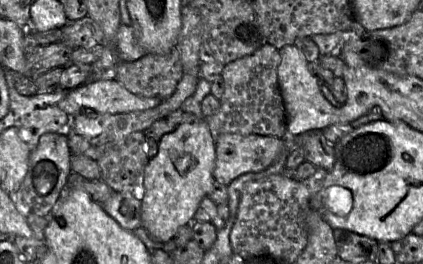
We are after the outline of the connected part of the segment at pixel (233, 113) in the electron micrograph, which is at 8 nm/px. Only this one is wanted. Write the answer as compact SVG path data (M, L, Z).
M264 44L254 53L224 66L222 71L224 93L220 98L220 108L215 114L205 117L200 103L189 97L164 119L177 126L204 120L214 137L220 134L236 133L284 138L288 134L286 110L278 84L280 62L280 51L270 44Z

